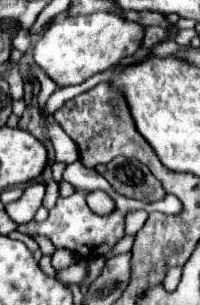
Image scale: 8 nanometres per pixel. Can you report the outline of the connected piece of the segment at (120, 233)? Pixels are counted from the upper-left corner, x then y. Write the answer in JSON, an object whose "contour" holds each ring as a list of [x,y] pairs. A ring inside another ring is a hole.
{"contour":[[[85,170],[89,172],[89,188],[87,186],[77,186],[75,184],[75,192],[69,196],[69,198],[59,198],[55,208],[49,212],[49,218],[45,222],[29,222],[29,224],[21,224],[17,230],[23,232],[23,234],[45,234],[57,248],[69,248],[73,252],[77,252],[81,256],[81,248],[91,256],[91,250],[97,250],[97,254],[103,254],[103,252],[109,252],[113,250],[113,246],[125,236],[125,214],[127,212],[133,212],[133,210],[147,210],[147,212],[165,212],[165,214],[179,214],[183,210],[183,204],[179,202],[177,196],[173,194],[167,194],[163,200],[159,202],[153,202],[153,204],[147,204],[147,202],[141,202],[141,200],[133,200],[133,198],[125,198],[121,194],[117,194],[109,182],[97,174],[97,170]],[[93,190],[105,190],[117,204],[117,210],[111,214],[111,216],[99,216],[95,212],[89,210],[85,198],[89,192]]]}

